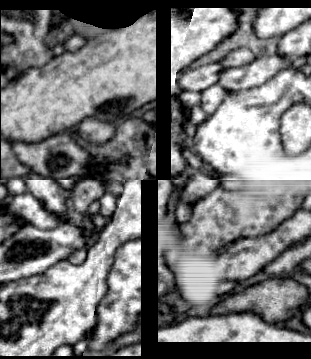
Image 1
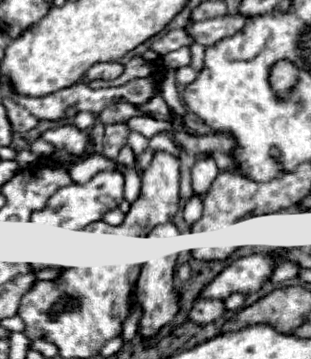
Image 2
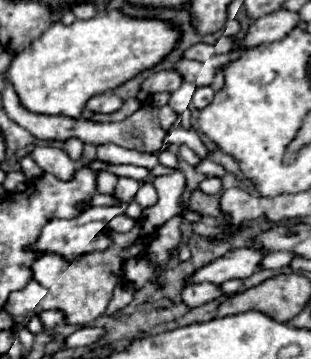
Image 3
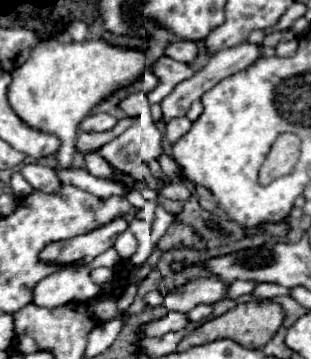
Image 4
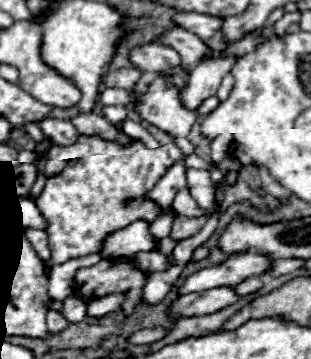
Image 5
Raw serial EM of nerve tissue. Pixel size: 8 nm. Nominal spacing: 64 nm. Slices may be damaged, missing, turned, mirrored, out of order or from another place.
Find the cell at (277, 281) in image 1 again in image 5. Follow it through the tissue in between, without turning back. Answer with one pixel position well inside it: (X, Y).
(304, 301)

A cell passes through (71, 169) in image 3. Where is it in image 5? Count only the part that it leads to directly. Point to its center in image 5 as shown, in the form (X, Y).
(62, 133)

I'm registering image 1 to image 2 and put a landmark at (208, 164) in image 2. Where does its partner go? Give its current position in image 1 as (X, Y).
(202, 182)

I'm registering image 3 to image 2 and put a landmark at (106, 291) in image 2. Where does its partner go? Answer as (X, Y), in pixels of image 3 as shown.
(110, 257)

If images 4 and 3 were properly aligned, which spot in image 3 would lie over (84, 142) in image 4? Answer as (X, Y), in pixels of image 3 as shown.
(92, 123)

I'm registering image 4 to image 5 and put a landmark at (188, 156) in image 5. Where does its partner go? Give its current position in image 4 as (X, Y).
(133, 203)

